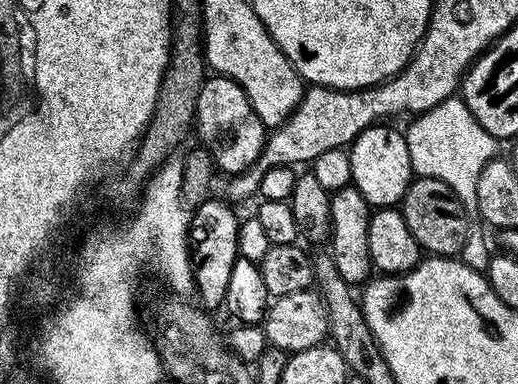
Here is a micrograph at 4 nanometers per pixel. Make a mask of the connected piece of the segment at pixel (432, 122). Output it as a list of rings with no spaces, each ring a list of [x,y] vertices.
[[[451,96],[424,113],[419,113],[408,128],[405,140],[412,171],[417,177],[433,177],[444,182],[465,213],[477,215],[476,182],[485,164],[495,157],[497,139],[474,118],[464,100]]]

